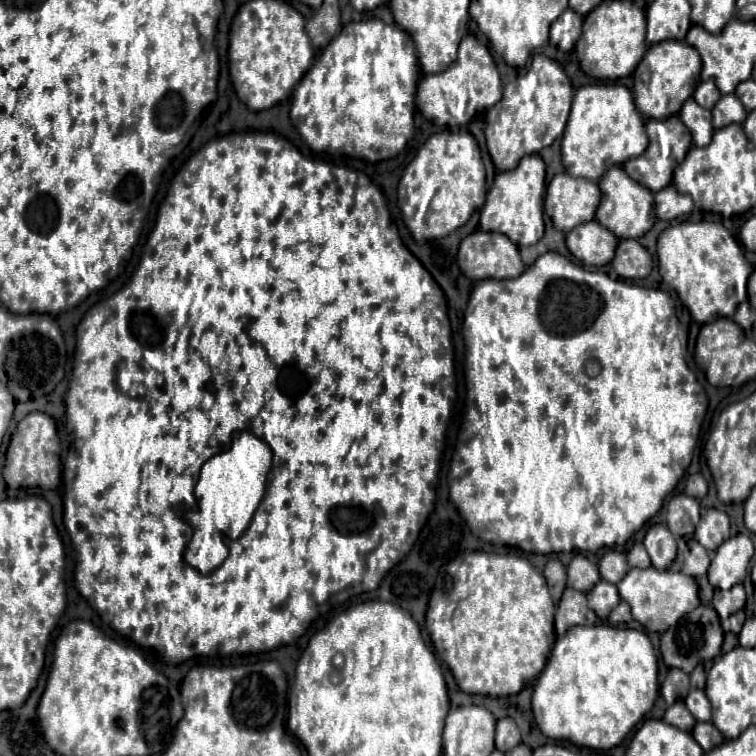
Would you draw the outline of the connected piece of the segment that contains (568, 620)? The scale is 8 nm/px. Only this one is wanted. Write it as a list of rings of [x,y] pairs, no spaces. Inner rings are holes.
[[[567,589],[561,597],[557,613],[555,613],[557,637],[563,637],[567,633],[567,629],[573,625],[585,625],[585,613],[587,613],[585,593]]]

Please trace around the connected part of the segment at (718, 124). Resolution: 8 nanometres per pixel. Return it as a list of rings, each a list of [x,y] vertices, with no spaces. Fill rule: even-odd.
[[[731,93],[731,95],[723,95],[717,105],[713,107],[713,127],[721,129],[727,127],[731,123],[743,123],[747,117],[747,111],[743,109],[741,101]]]

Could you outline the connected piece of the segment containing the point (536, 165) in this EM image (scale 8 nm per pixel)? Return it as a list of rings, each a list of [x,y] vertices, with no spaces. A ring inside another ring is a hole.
[[[525,155],[513,171],[495,177],[481,209],[481,231],[507,235],[515,245],[535,245],[543,237],[543,195],[545,195],[545,163],[539,155]]]

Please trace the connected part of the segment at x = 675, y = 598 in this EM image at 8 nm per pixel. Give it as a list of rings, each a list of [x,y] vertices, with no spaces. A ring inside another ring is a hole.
[[[655,567],[649,569],[631,569],[619,583],[619,595],[623,601],[631,605],[633,617],[647,629],[663,633],[669,629],[681,615],[687,615],[699,603],[699,587],[697,581],[681,571],[659,571]]]

